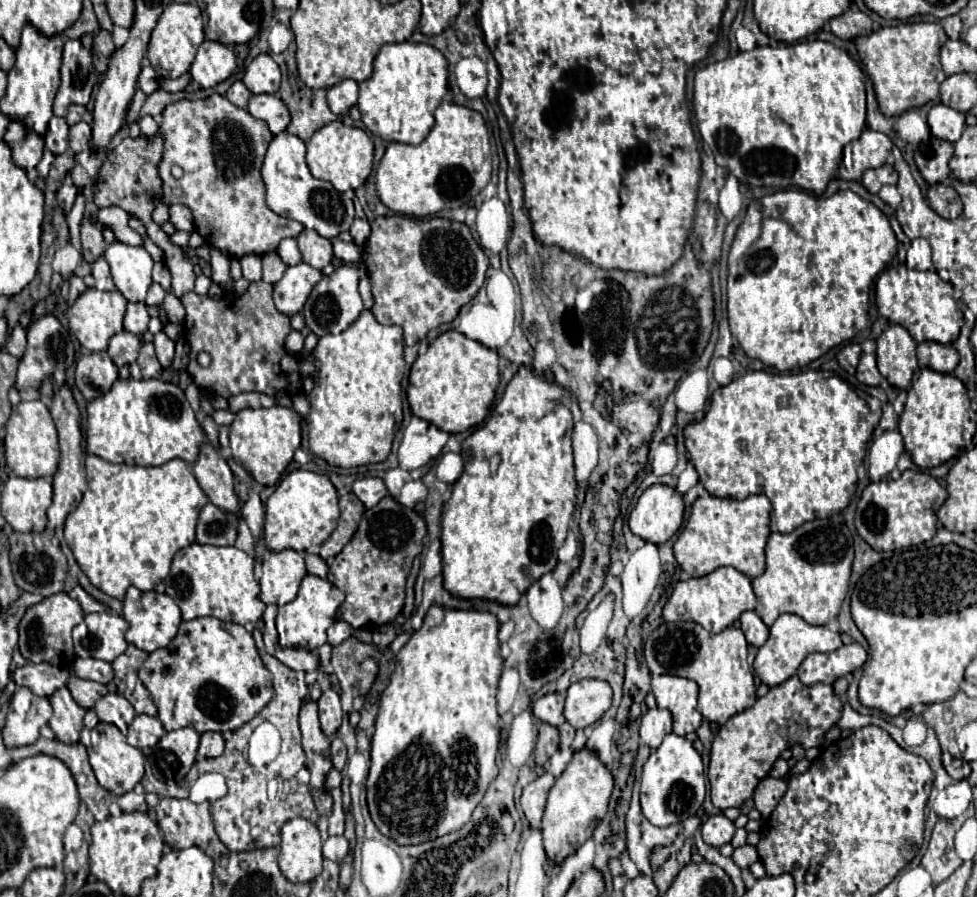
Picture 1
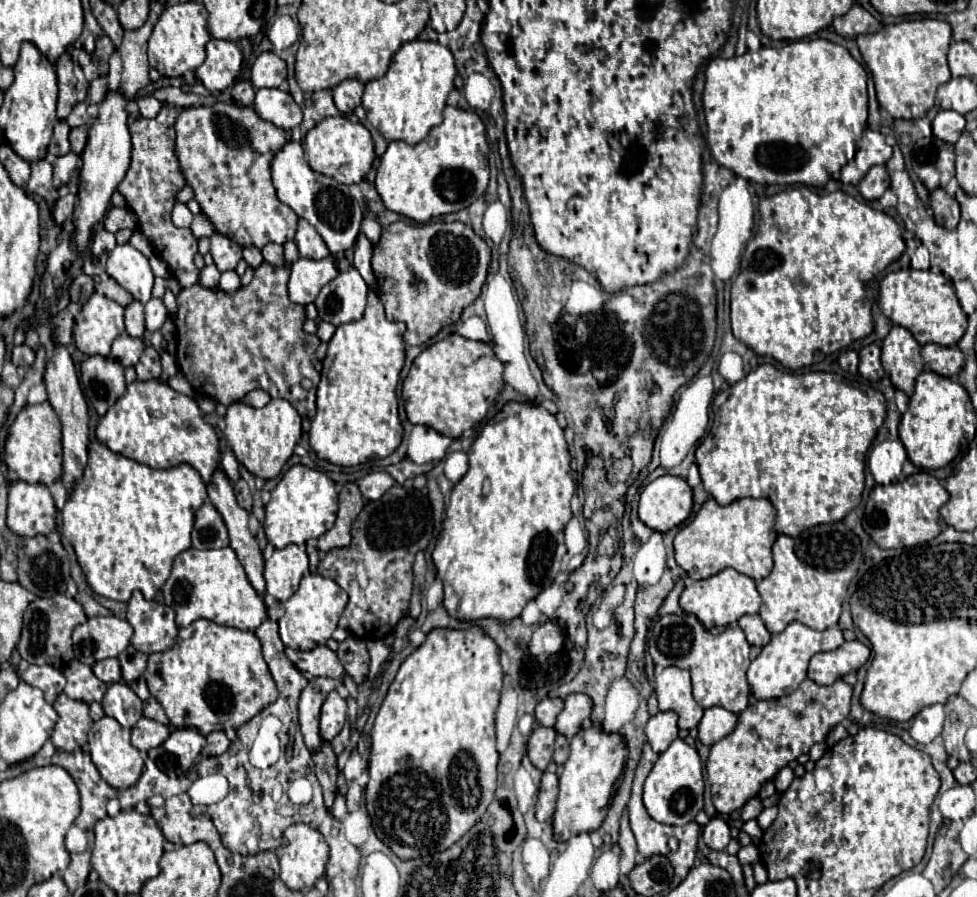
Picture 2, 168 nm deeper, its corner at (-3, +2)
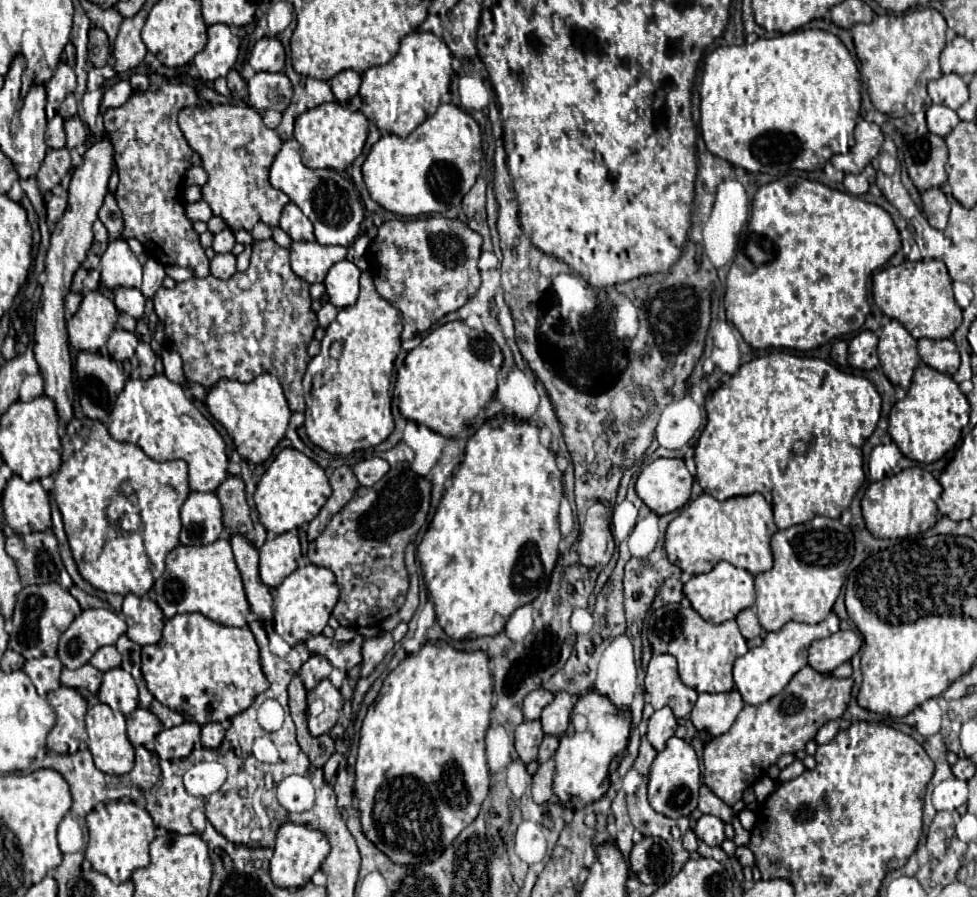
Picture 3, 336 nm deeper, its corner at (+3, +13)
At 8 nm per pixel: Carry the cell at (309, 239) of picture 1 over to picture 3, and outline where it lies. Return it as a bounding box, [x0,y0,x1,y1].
[279,203,315,241]

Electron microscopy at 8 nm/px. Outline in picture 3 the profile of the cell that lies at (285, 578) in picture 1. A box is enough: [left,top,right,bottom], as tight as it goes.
[259,533,301,587]

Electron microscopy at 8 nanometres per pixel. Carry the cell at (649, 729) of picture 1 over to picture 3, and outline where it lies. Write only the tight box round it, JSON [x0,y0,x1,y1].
[647,707,677,751]

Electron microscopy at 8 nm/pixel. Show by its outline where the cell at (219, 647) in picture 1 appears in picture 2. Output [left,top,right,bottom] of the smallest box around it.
[145,620,279,736]

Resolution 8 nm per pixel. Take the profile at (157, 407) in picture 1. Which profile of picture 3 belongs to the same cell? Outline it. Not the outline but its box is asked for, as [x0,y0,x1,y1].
[105,375,227,491]

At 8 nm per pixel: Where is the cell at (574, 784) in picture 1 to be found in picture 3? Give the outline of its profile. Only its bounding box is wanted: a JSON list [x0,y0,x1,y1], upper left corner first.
[553,691,631,811]

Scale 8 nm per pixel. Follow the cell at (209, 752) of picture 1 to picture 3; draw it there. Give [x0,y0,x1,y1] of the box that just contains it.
[201,721,225,749]

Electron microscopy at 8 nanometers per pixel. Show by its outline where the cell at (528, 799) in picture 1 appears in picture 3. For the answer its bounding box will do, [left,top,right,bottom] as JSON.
[531,759,555,803]

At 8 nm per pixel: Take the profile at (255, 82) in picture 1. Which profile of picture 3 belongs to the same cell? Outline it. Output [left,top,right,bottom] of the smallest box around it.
[249,37,285,73]

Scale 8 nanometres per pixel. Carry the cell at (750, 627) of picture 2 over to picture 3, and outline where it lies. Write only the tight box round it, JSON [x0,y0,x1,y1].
[737,607,763,639]

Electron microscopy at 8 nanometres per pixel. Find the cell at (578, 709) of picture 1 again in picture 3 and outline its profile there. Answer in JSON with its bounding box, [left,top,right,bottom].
[541,691,573,735]

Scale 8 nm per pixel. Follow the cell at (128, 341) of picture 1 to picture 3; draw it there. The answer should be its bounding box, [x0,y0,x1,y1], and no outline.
[107,329,137,361]

